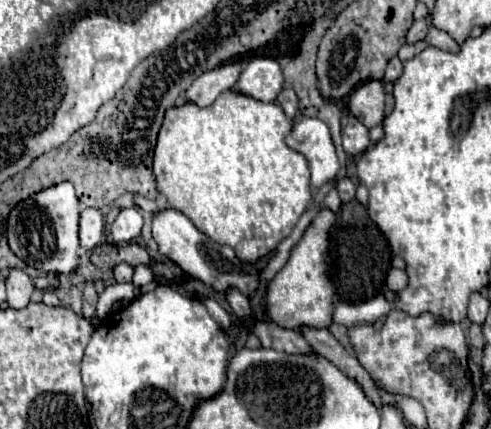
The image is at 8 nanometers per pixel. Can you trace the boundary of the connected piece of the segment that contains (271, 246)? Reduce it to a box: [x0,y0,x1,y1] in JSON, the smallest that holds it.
[154,90,312,264]

